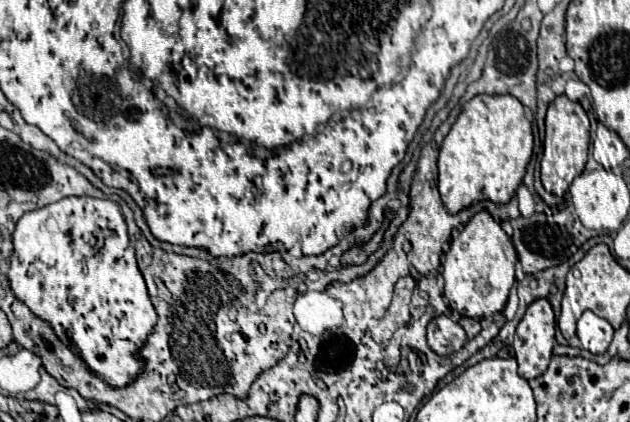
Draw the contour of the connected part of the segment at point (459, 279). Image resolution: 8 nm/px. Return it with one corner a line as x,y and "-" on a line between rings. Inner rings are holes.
485,210
475,214
445,254
443,296
449,308
457,310
461,316
477,320
491,318
495,312
501,312
515,284
515,264
517,252
501,224
497,224

